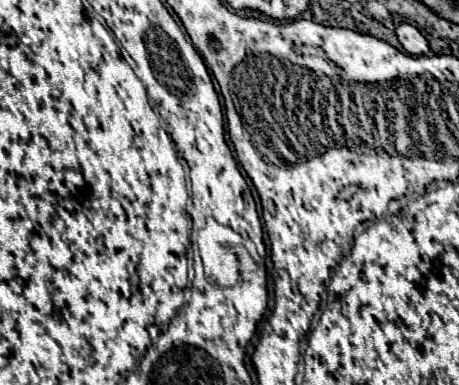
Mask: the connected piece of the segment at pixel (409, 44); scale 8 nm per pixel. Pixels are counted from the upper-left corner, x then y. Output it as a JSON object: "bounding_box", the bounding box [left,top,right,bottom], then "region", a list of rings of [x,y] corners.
{"bounding_box":[396,23,434,56],"region":[[[400,23],[400,25],[396,27],[396,35],[398,35],[398,41],[402,43],[402,47],[404,47],[410,55],[431,56],[434,54],[428,41],[426,41],[426,37],[424,37],[414,25],[410,25],[410,23]]]}

